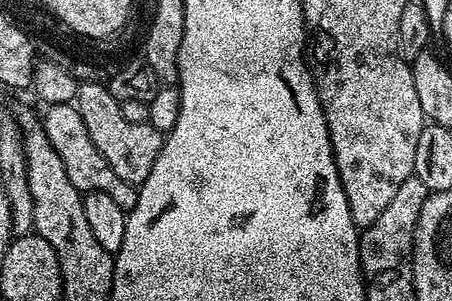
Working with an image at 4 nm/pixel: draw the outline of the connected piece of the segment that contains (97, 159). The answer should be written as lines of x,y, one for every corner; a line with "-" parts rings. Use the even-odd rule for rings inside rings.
75,103
50,104
43,110
45,112
44,116
42,115
42,123
46,138
50,138
50,144
54,146
54,150
58,150
58,158
62,158
62,166
66,166
66,175
70,177
70,182
74,182
77,190
81,194
110,194
110,198
114,198
118,206
131,210
136,204
137,185
118,178
118,174
110,170
110,162
106,162
106,158
102,158
102,154
98,152
98,146
94,146
94,141
86,130
86,122
82,122
82,114
78,114

